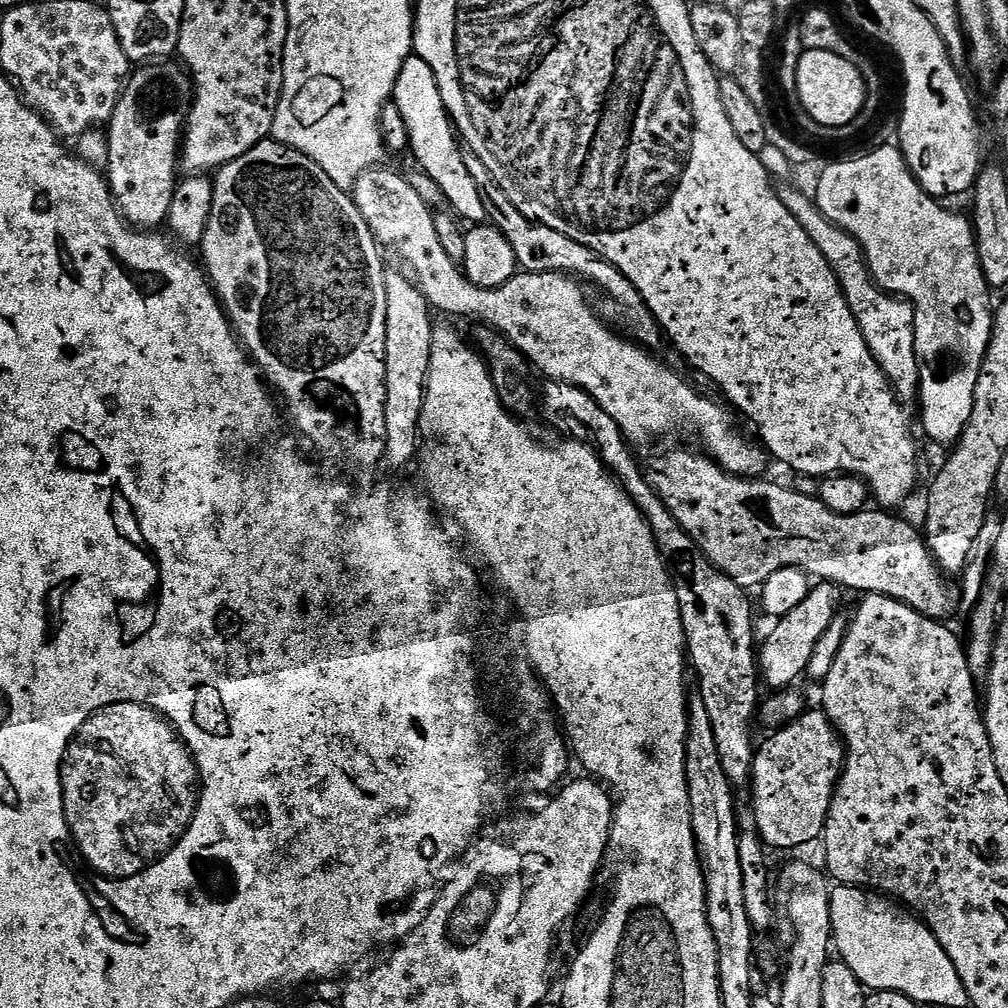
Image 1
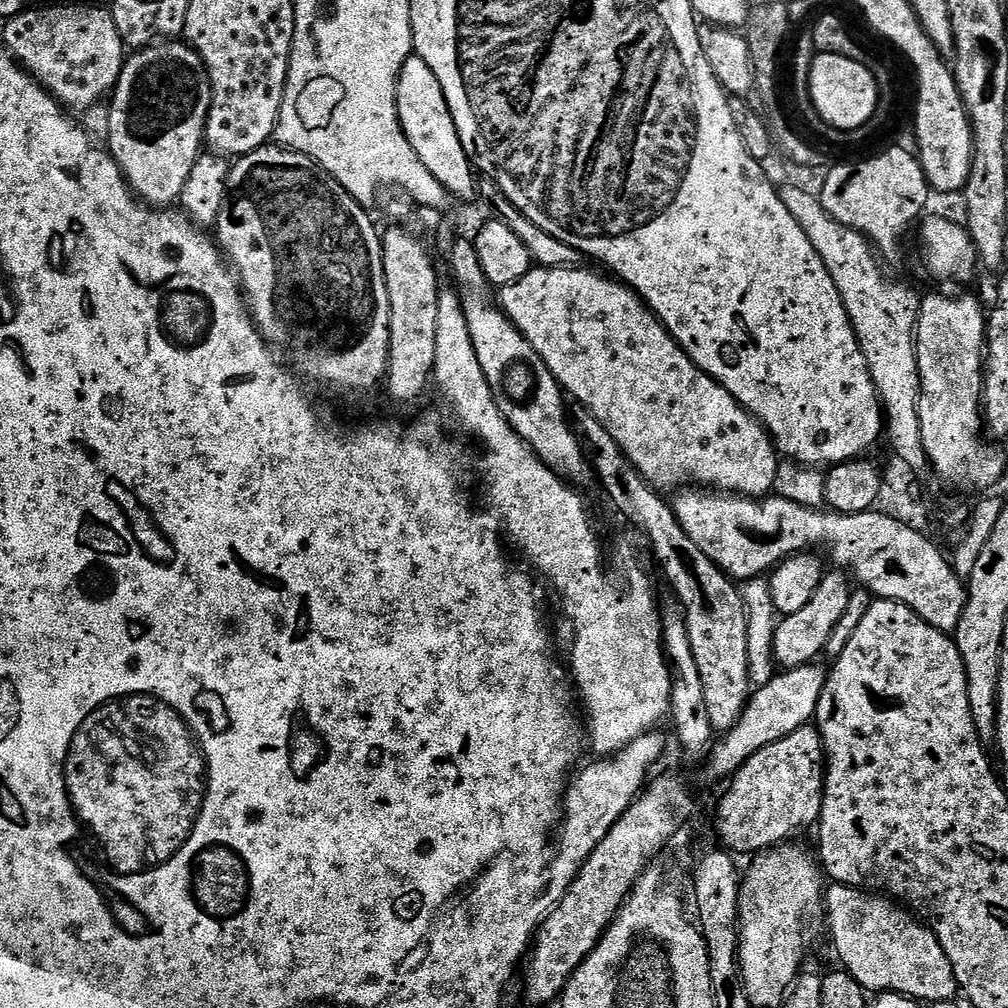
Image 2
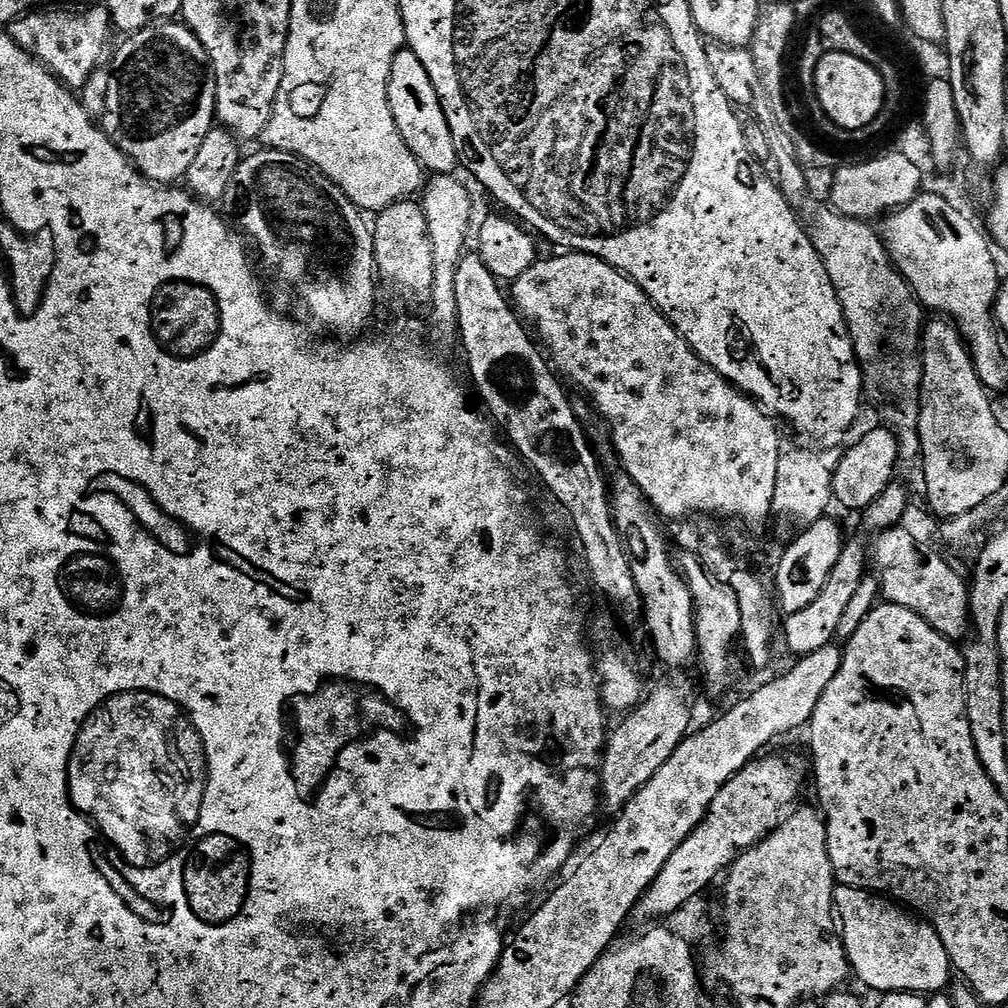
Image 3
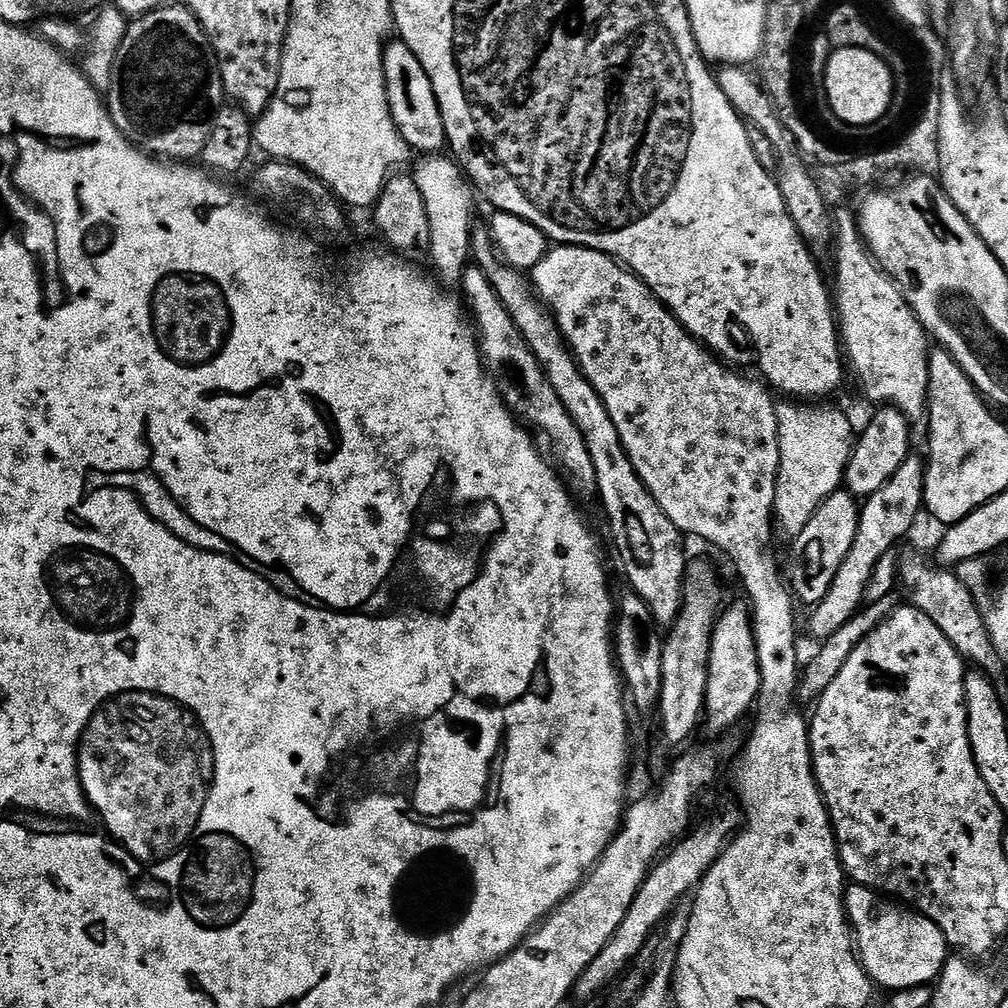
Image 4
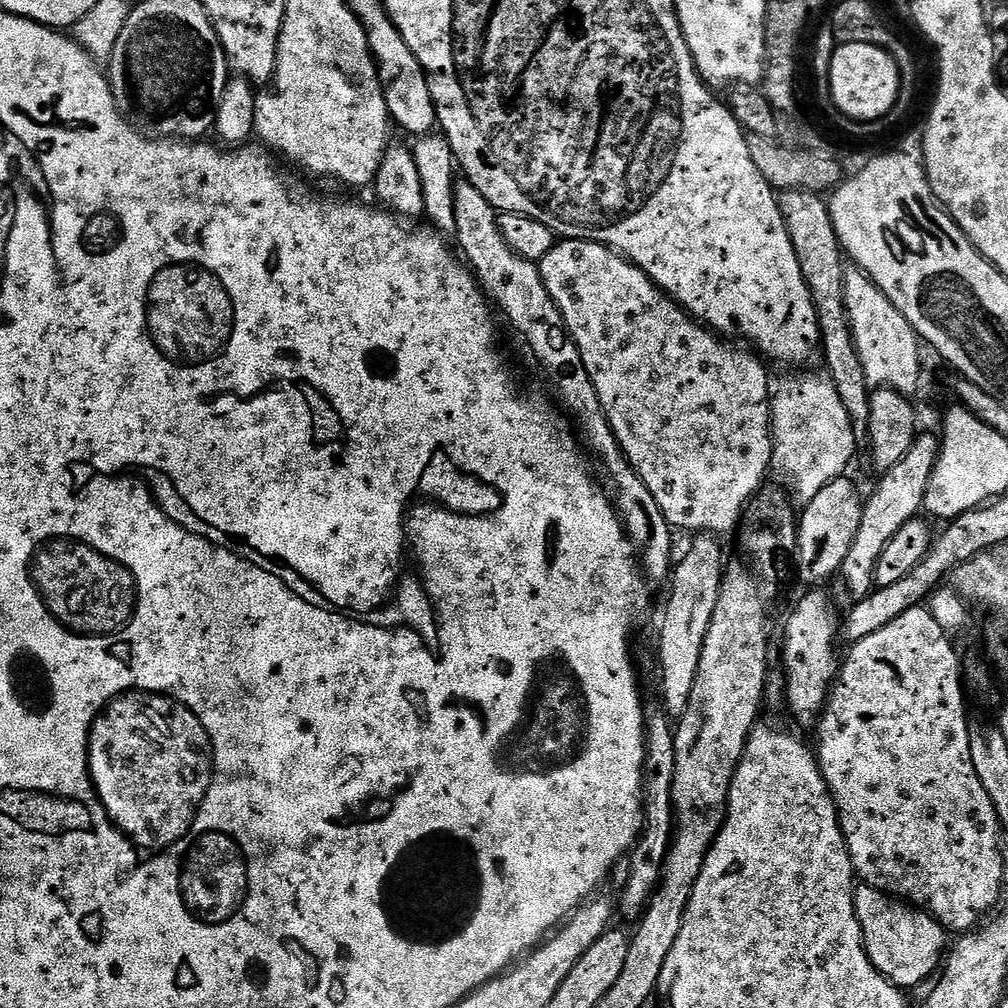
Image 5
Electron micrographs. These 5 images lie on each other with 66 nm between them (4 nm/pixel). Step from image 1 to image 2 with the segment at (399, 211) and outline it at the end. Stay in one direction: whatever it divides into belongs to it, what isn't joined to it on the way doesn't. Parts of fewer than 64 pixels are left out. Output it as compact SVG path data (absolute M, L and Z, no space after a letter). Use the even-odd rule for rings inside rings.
M533 266L518 282L510 282L505 288L499 289L498 307L508 315L510 322L522 333L526 342L530 342L530 346L534 346L538 358L542 358L542 362L546 362L550 374L554 374L561 389L571 399L573 396L579 407L588 408L590 414L594 414L594 418L598 418L598 422L602 422L602 426L606 426L610 438L614 438L614 442L618 442L618 446L626 454L626 458L630 458L632 465L642 474L642 478L648 480L649 484L660 490L665 490L664 488L680 490L685 486L703 486L708 490L719 490L724 494L739 494L749 498L763 498L769 495L775 486L778 453L776 445L772 443L772 437L768 434L768 429L755 416L746 411L717 380L707 376L680 349L678 342L664 329L664 324L660 319L627 284L603 271L595 272L592 268L584 267L541 268Z

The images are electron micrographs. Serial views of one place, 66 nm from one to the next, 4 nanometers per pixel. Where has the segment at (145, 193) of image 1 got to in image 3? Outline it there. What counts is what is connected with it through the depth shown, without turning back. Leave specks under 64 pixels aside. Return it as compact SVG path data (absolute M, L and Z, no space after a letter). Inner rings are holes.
M175 19L147 24L125 40L110 63L110 94L106 94L102 127L147 180L157 186L172 186L187 177L202 141L217 123L216 75L210 54L188 25Z

